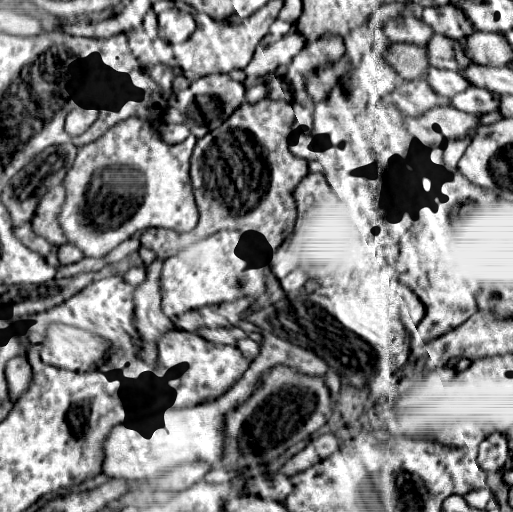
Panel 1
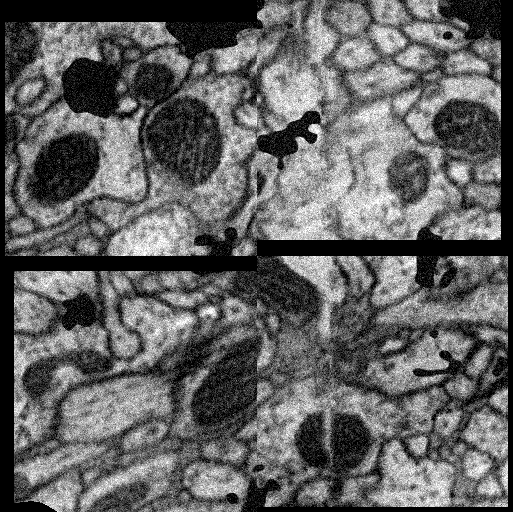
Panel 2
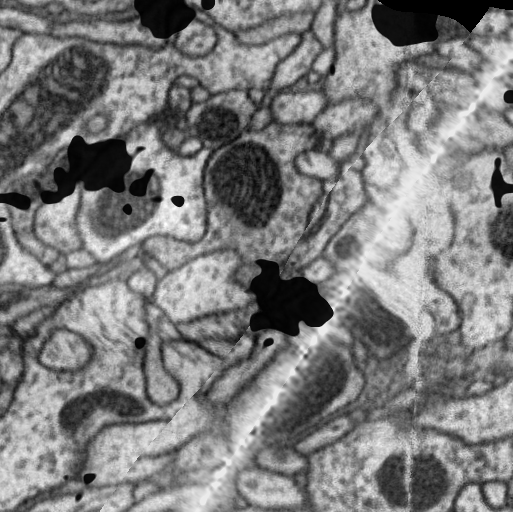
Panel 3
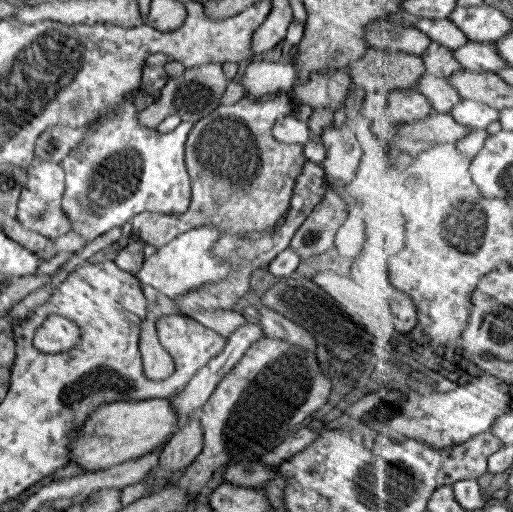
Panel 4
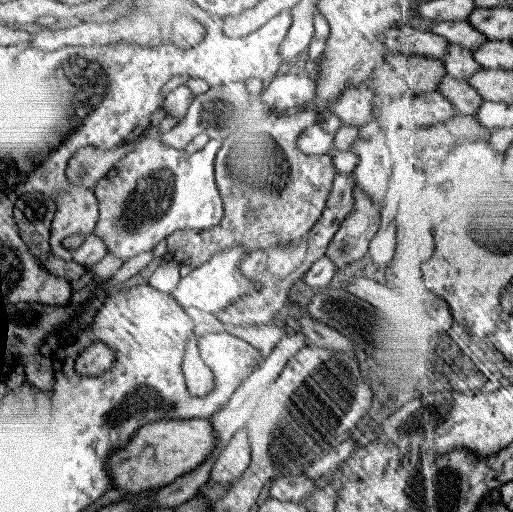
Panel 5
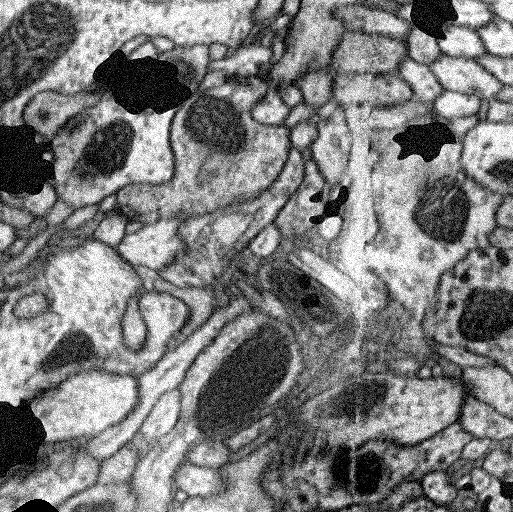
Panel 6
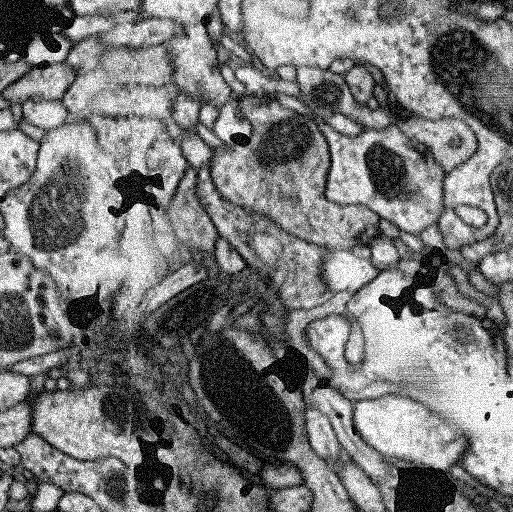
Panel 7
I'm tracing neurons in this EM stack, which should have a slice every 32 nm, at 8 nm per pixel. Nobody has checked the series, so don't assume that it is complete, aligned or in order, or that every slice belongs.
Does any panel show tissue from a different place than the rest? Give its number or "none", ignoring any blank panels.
none

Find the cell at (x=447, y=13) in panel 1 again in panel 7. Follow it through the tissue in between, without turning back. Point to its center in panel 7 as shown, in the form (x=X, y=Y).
(x=81, y=27)

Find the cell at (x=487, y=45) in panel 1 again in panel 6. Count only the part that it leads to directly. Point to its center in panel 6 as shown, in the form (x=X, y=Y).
(x=454, y=41)

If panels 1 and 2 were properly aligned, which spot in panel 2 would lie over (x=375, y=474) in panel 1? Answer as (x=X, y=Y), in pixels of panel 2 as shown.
(x=316, y=418)

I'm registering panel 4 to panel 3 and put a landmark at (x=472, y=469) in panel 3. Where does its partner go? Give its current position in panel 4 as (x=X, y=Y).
(x=444, y=469)

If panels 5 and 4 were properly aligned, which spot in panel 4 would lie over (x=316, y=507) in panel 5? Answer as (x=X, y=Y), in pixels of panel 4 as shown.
(x=266, y=495)

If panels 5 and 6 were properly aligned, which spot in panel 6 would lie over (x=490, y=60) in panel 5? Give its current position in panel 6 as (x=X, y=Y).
(x=457, y=49)

